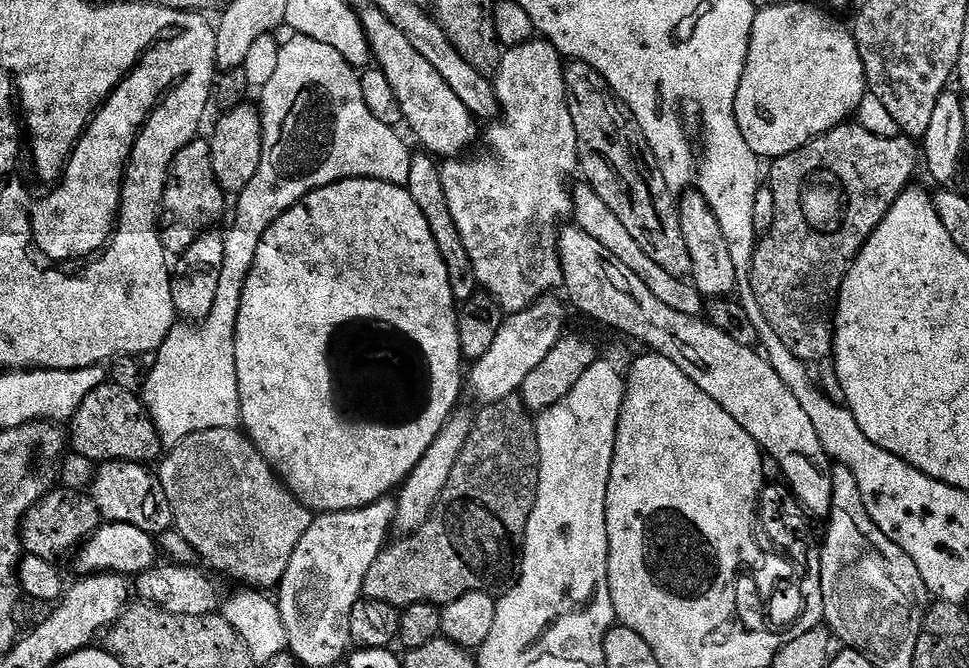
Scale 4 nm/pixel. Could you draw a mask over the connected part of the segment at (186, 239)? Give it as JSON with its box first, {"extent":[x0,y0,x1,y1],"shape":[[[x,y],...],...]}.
{"extent":[162,138,226,252],"shape":[[[204,138],[191,140],[172,159],[168,185],[164,187],[162,236],[165,249],[185,252],[201,233],[215,229],[224,216],[224,200],[226,194],[218,178],[214,178],[211,143]]]}

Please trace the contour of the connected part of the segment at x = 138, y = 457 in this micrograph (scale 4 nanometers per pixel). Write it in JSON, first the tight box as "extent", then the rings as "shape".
{"extent":[70,382,162,464],"shape":[[[111,382],[97,383],[90,394],[78,406],[70,421],[70,448],[73,453],[95,462],[125,460],[135,464],[152,462],[162,452],[160,436],[152,425],[144,401],[137,393],[122,390],[122,386]]]}

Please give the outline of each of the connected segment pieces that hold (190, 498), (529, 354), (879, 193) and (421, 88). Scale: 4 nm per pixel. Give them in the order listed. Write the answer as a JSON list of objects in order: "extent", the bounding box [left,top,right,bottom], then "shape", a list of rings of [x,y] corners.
[{"extent":[158,428,313,590],"shape":[[[236,428],[199,432],[169,452],[172,453],[168,457],[163,457],[164,465],[158,468],[158,475],[162,490],[166,490],[166,502],[170,502],[175,531],[193,553],[197,552],[209,564],[213,573],[221,572],[252,590],[275,589],[286,574],[286,566],[290,566],[290,558],[294,558],[294,550],[298,550],[298,542],[302,542],[302,534],[312,525],[313,513],[285,488],[262,453]]]},{"extent":[466,294,565,405],"shape":[[[552,294],[543,296],[521,312],[511,313],[498,330],[498,338],[494,338],[490,350],[486,350],[486,354],[482,354],[482,358],[471,365],[472,377],[469,380],[467,377],[466,384],[467,387],[468,384],[472,387],[472,392],[481,400],[481,405],[497,404],[515,397],[522,382],[526,382],[526,377],[542,363],[542,358],[546,358],[550,350],[556,348],[561,336],[565,335],[565,305],[560,305],[554,297]]]},{"extent":[750,122,918,362],"shape":[[[855,122],[840,124],[829,132],[823,132],[817,140],[811,140],[806,146],[771,161],[772,181],[770,181],[770,187],[774,194],[774,210],[776,211],[774,226],[757,243],[756,253],[752,259],[750,279],[752,293],[758,302],[759,309],[762,310],[763,317],[766,318],[766,322],[770,322],[770,330],[774,330],[774,334],[778,334],[778,338],[782,338],[786,350],[790,350],[790,354],[794,354],[796,360],[813,362],[812,360],[820,360],[823,356],[825,359],[831,353],[834,305],[836,297],[840,294],[844,275],[848,273],[849,266],[860,253],[860,247],[867,242],[870,234],[874,234],[874,230],[880,225],[882,218],[886,218],[890,206],[894,206],[894,202],[904,193],[904,189],[913,183],[912,175],[916,172],[916,164],[918,168],[918,144],[913,137],[898,134],[894,138],[882,138],[878,134],[870,134],[870,130],[866,130],[861,124]]]},{"extent":[360,6,477,158],"shape":[[[371,6],[361,7],[360,24],[364,28],[364,34],[368,39],[371,59],[375,67],[386,76],[398,98],[398,106],[402,106],[404,124],[414,135],[420,139],[420,144],[425,153],[436,158],[460,158],[472,144],[476,136],[477,121],[472,112],[462,106],[458,94],[446,86],[446,80],[410,42],[396,26],[382,14],[382,10]]]}]

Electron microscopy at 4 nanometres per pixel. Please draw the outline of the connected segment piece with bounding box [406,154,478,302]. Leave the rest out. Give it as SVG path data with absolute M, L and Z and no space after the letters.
M413 155L410 162L410 178L407 182L408 193L418 202L418 210L426 214L426 222L430 222L430 230L434 234L434 242L438 242L438 250L442 254L442 262L446 262L446 270L450 274L450 290L457 302L469 300L477 295L476 275L472 273L470 256L462 246L462 238L458 234L458 226L454 226L454 218L450 218L450 206L446 206L446 192L442 190L440 164L431 155Z

